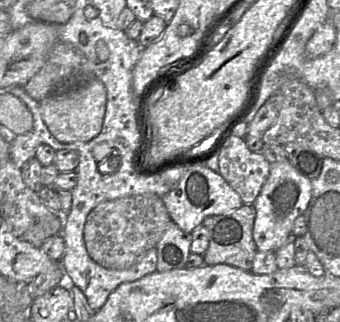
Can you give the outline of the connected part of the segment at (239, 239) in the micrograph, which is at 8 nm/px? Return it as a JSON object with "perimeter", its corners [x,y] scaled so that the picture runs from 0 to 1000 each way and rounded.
{"perimeter":[[[712,637],[706,646],[650,668],[603,677],[594,699],[615,717],[615,767],[597,789],[603,823],[665,820],[738,842],[750,792],[759,783],[744,742],[744,702],[753,652],[744,637]]]}

